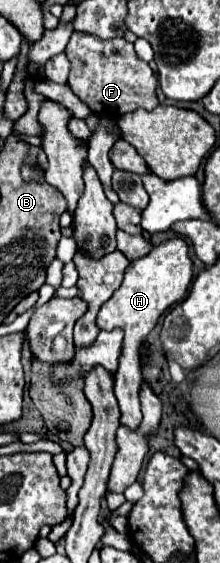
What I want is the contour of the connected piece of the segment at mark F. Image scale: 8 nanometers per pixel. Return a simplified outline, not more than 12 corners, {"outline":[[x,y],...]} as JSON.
{"outline":[[74,32],[68,86],[94,114],[158,106],[154,72],[124,38]]}

